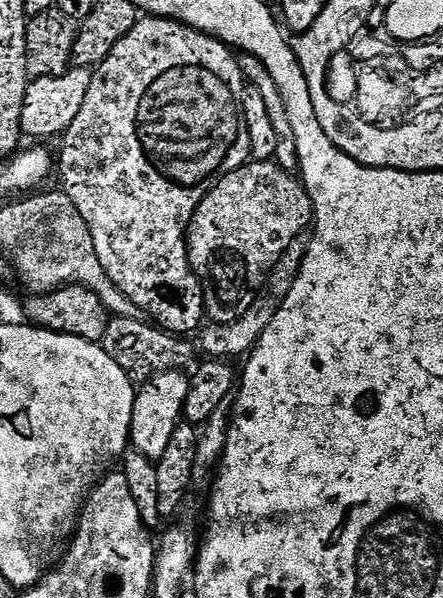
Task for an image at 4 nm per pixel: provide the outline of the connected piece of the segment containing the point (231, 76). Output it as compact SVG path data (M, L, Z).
M156 17L138 18L135 29L111 49L111 53L100 67L93 71L91 89L87 93L87 101L83 109L79 109L79 117L71 121L69 130L63 136L65 144L61 147L61 159L59 155L59 167L62 167L61 175L65 178L63 190L65 194L75 201L75 209L87 221L91 229L91 237L95 241L95 253L99 253L99 261L103 269L110 275L111 281L127 295L139 307L145 311L150 320L155 321L156 326L178 336L189 337L189 334L200 332L206 322L205 290L201 288L199 277L193 271L193 263L189 260L189 244L187 232L192 224L193 216L197 213L197 207L213 188L227 173L235 173L235 169L244 167L250 162L249 146L251 137L247 133L247 121L245 120L245 93L247 80L237 63L237 55L210 35L204 35L193 27L185 27L174 19L158 19Z

